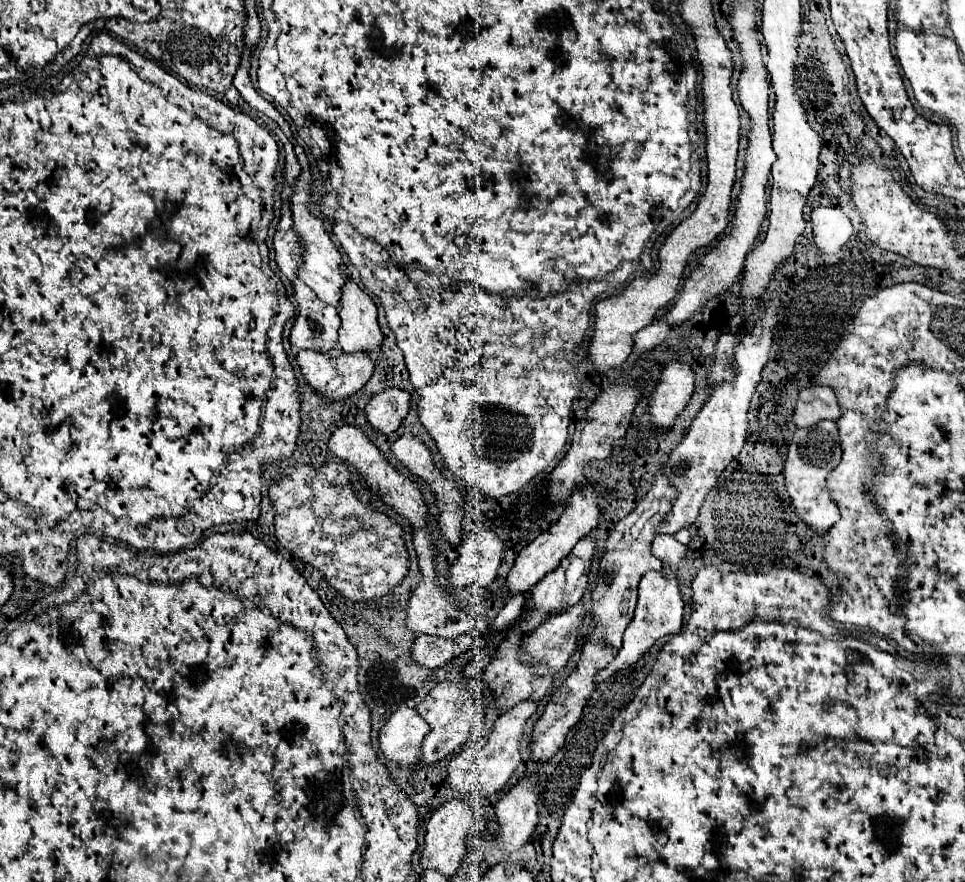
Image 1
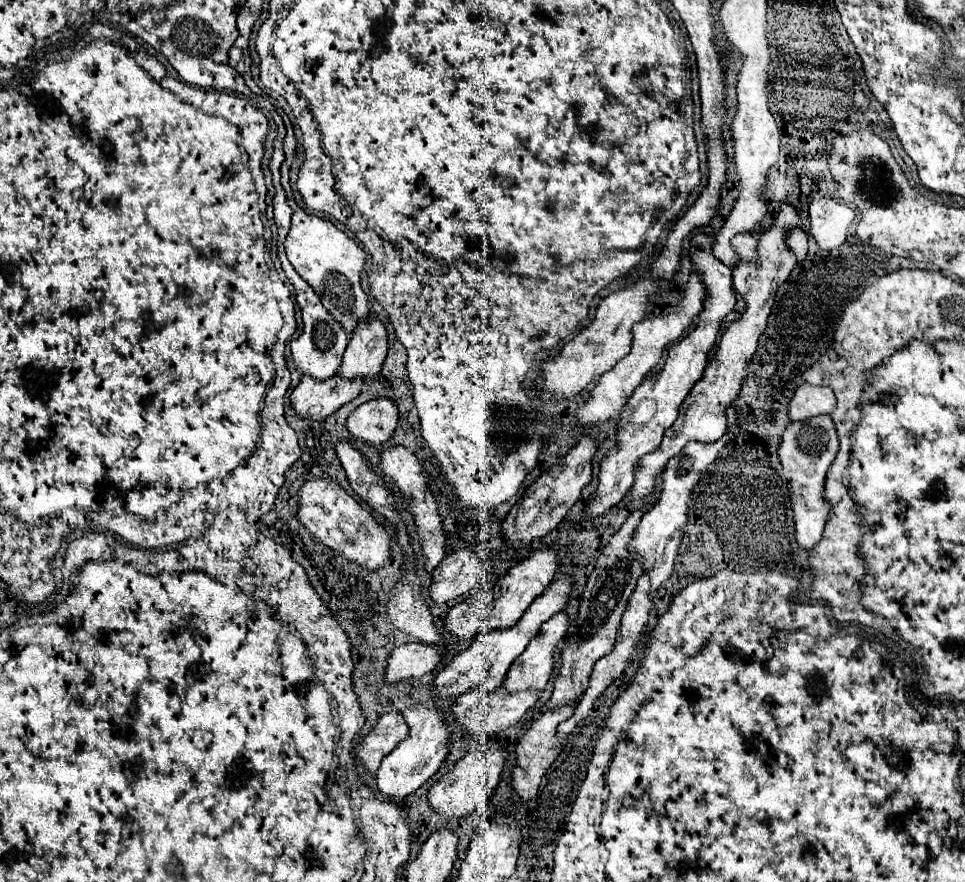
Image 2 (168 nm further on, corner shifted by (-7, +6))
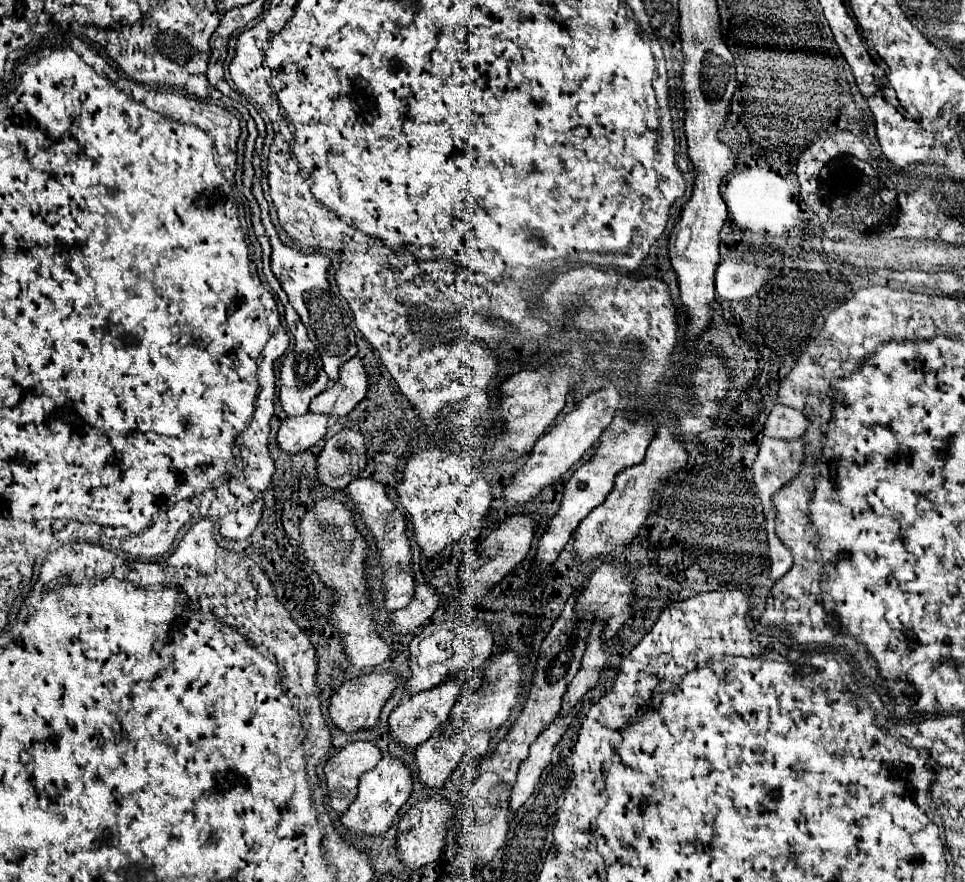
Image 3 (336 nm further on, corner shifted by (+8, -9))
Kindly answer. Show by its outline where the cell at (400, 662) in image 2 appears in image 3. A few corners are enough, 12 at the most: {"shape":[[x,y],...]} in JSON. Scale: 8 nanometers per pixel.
{"shape":[[395,672],[343,682],[329,698],[347,734],[373,728],[397,686]]}

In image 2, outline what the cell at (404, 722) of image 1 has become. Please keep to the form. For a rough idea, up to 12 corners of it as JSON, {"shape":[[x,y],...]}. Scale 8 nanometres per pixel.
{"shape":[[400,711],[380,717],[356,755],[374,775],[382,757],[408,737]]}

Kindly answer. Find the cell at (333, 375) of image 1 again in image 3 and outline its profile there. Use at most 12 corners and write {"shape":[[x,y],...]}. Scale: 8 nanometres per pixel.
{"shape":[[307,412],[283,420],[277,446],[305,452],[327,432],[329,416]]}

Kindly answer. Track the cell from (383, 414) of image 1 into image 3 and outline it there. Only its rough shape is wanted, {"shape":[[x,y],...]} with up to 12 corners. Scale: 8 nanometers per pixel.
{"shape":[[341,430],[317,458],[317,482],[343,490],[367,464],[365,436]]}

